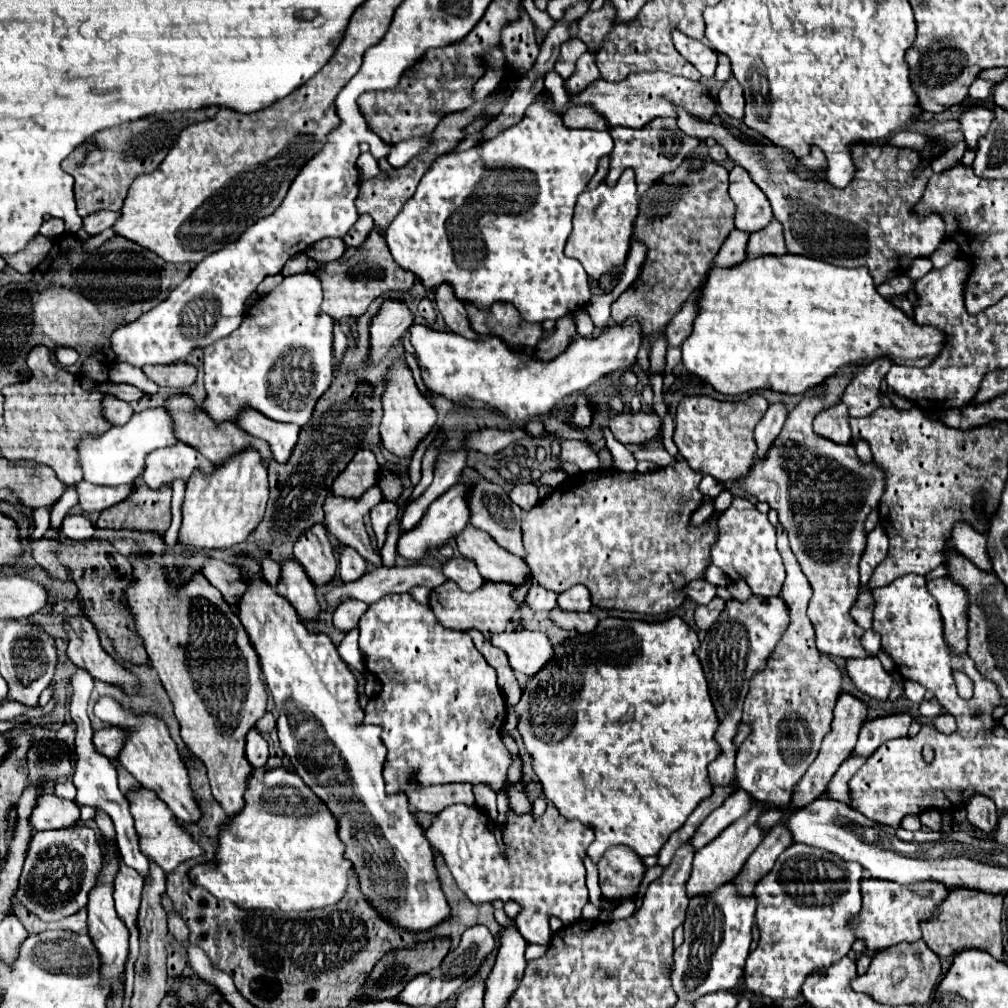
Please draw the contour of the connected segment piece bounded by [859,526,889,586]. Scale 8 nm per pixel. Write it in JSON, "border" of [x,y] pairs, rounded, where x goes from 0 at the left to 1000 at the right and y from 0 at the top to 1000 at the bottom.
{"border":[[[870,522],[866,528],[862,528],[860,542],[858,542],[858,548],[856,548],[856,554],[854,554],[854,560],[852,560],[854,581],[860,581],[860,577],[862,577],[864,569],[866,569],[868,562],[878,556],[880,544],[882,544],[882,536],[878,532],[878,526]]]}

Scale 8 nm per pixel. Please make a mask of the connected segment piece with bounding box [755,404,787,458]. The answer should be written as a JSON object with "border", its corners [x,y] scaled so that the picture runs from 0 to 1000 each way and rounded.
{"border":[[[767,401],[755,415],[755,419],[749,425],[749,437],[751,437],[751,452],[759,452],[763,446],[763,440],[767,440],[769,433],[775,429],[781,415],[781,403],[779,401]]]}

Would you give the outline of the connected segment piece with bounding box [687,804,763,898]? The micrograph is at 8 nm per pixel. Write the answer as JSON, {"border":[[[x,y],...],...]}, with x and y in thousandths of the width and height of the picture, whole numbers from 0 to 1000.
{"border":[[[753,798],[747,802],[747,806],[743,806],[741,810],[737,810],[735,813],[727,815],[709,833],[705,833],[701,839],[697,839],[695,843],[689,845],[686,871],[682,873],[682,891],[707,885],[707,883],[715,881],[717,877],[725,875],[731,869],[731,865],[735,865],[735,861],[737,861],[739,853],[743,851],[743,847],[757,833],[757,825],[751,825],[751,806],[755,806]]]}

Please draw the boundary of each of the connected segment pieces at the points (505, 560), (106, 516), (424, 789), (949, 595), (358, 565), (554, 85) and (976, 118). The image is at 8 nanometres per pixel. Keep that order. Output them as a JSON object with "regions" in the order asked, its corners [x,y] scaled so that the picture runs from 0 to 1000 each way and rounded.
{"regions":[[[[463,520],[453,532],[453,546],[473,560],[481,575],[517,581],[527,573],[525,560],[519,554],[503,548],[491,536],[487,536],[483,528],[477,528],[467,520]]],[[[140,472],[132,476],[132,486],[128,494],[102,506],[96,516],[98,524],[132,524],[132,526],[152,526],[158,530],[164,530],[168,520],[170,520],[170,482],[160,482],[152,486],[142,478]]],[[[408,774],[408,782],[404,788],[408,802],[434,808],[447,798],[471,798],[467,778],[434,778],[434,780],[418,780],[414,774]]],[[[930,573],[926,577],[920,577],[920,585],[932,599],[932,607],[936,613],[936,627],[938,627],[938,637],[943,643],[945,649],[955,649],[959,645],[959,635],[957,635],[957,587],[949,583],[949,579],[943,579],[941,573]]],[[[336,540],[332,544],[336,548],[336,571],[338,575],[342,577],[348,577],[348,575],[354,575],[354,571],[360,571],[362,569],[362,554],[356,552],[356,548],[344,540]]],[[[547,69],[547,71],[541,73],[541,89],[543,89],[545,93],[549,93],[551,103],[553,103],[553,109],[555,109],[555,113],[557,113],[557,109],[559,109],[561,103],[563,103],[563,91],[561,91],[561,85],[559,85],[557,75],[553,75],[551,69]]],[[[955,105],[955,111],[951,113],[953,131],[957,133],[957,141],[961,147],[969,147],[969,139],[977,135],[981,123],[985,119],[985,113],[977,105]]]]}

